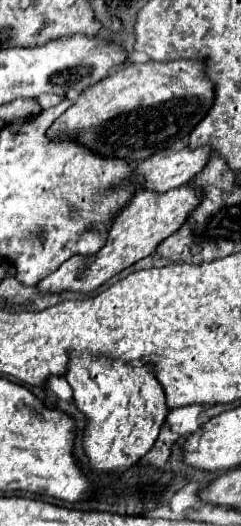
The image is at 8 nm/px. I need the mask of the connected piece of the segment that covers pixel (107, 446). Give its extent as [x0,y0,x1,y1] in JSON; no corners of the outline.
[64,351,170,475]

